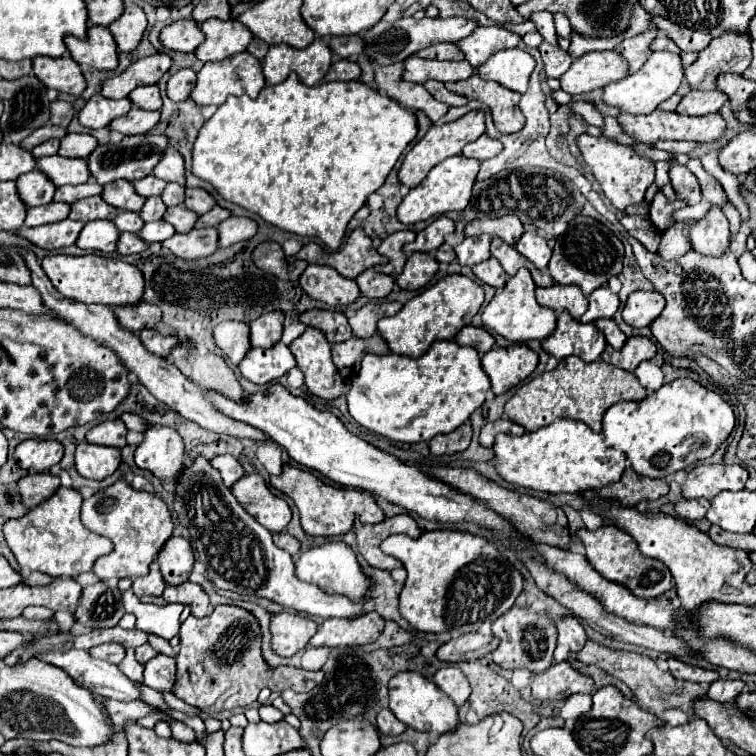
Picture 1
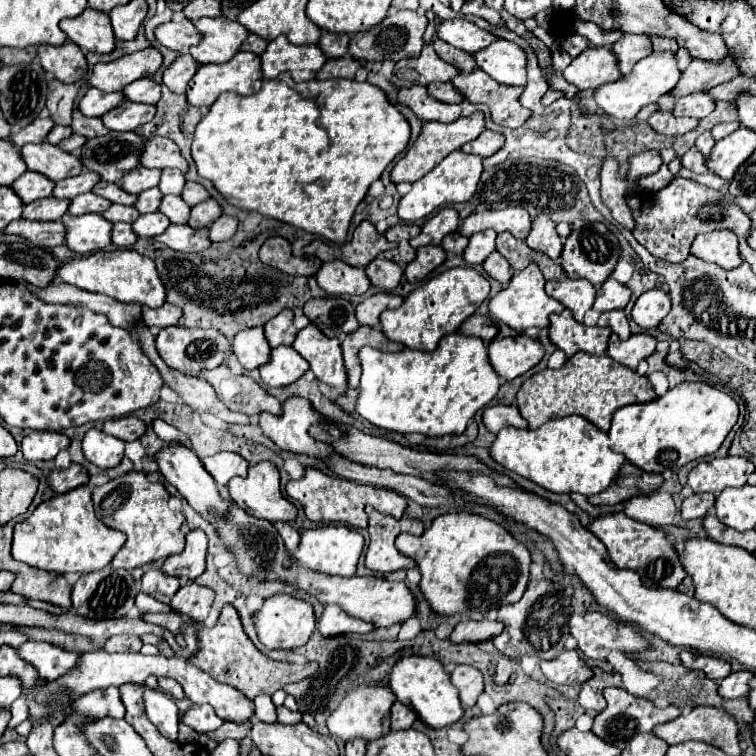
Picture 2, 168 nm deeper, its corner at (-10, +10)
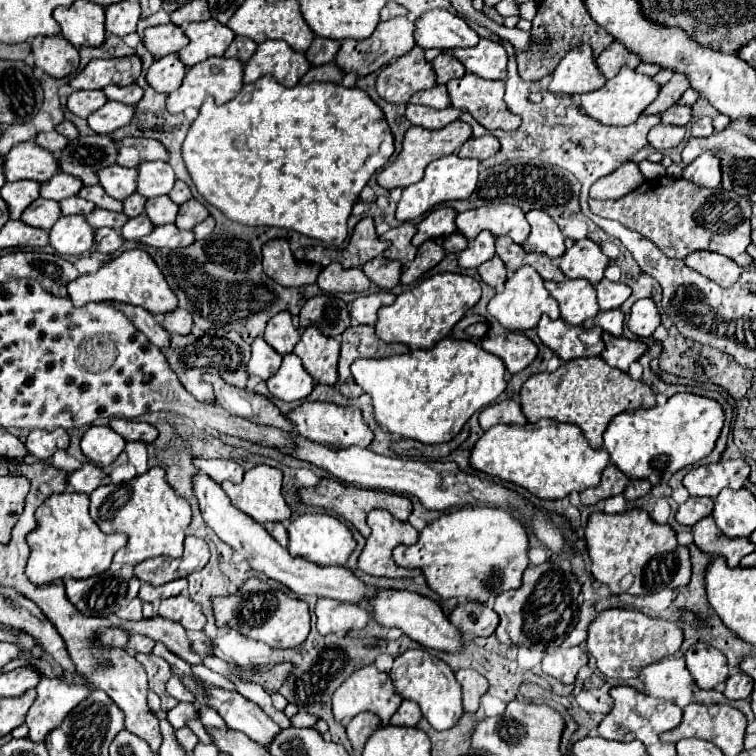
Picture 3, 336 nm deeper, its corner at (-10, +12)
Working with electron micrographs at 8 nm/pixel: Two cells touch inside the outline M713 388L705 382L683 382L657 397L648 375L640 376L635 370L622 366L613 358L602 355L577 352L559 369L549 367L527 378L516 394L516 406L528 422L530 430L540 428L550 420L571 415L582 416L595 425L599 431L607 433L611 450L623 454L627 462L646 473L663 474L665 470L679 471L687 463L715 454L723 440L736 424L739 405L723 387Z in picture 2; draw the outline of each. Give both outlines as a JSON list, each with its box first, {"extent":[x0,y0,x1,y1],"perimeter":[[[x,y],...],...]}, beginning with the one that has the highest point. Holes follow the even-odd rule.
[{"extent":[516,352,656,433],"perimeter":[[[577,352],[561,368],[547,367],[527,378],[516,394],[516,406],[530,430],[536,430],[550,420],[577,415],[606,433],[610,430],[613,414],[619,408],[644,404],[656,398],[648,375],[640,376],[635,370],[615,362],[607,353],[593,355]]]},{"extent":[607,382,739,474],"perimeter":[[[683,382],[668,390],[663,396],[644,404],[623,406],[613,414],[610,430],[607,433],[611,450],[623,454],[627,462],[637,466],[646,473],[663,474],[665,470],[679,471],[687,463],[715,454],[723,440],[736,424],[739,405],[723,387],[713,388],[705,382]]]}]

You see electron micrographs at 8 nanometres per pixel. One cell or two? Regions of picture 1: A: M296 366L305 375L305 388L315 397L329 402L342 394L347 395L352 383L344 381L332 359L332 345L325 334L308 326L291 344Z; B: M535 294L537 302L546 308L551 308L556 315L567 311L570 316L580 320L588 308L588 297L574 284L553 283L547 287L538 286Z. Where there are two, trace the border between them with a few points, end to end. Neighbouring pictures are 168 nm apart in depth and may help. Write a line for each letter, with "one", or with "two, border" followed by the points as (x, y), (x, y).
A: one
B: one

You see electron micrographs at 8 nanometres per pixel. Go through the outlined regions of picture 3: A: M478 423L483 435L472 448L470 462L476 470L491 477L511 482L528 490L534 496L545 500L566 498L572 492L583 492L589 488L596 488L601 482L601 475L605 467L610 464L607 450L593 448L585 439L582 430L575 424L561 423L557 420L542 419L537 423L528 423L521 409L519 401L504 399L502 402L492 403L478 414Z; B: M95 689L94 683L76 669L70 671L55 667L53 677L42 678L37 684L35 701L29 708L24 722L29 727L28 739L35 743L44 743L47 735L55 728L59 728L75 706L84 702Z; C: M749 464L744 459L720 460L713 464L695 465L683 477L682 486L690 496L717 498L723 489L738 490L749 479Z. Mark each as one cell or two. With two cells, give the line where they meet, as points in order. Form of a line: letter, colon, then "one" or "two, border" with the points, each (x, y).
A: two, border (528, 423), (500, 422), (484, 431)
B: one
C: one

